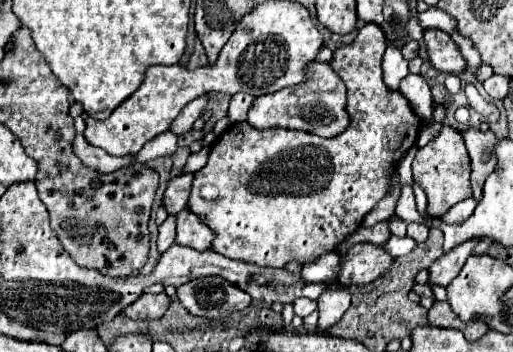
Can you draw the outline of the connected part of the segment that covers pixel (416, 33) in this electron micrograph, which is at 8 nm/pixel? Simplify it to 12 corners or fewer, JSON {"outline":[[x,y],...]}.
{"outline":[[410,17],[406,24],[408,36],[421,44],[421,56],[427,62],[424,29],[417,19]]}

